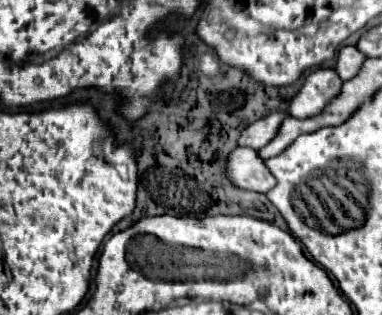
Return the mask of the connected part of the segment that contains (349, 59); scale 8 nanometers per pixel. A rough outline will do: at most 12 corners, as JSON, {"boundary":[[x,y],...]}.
{"boundary":[[356,47],[338,51],[336,73],[342,81],[358,75],[364,57]]}

